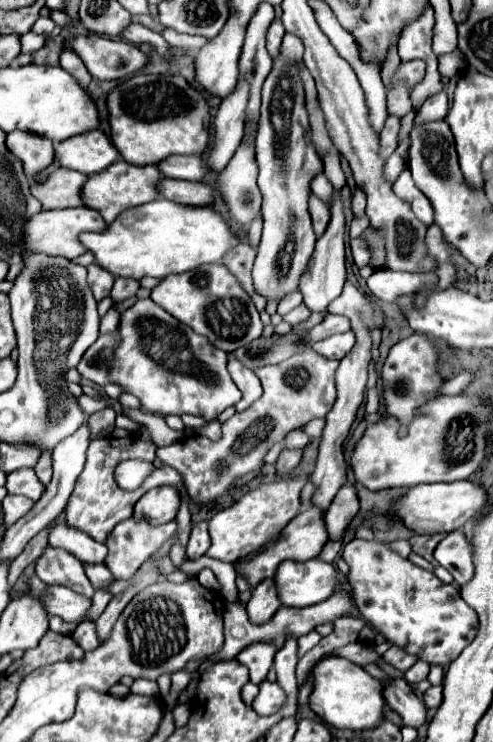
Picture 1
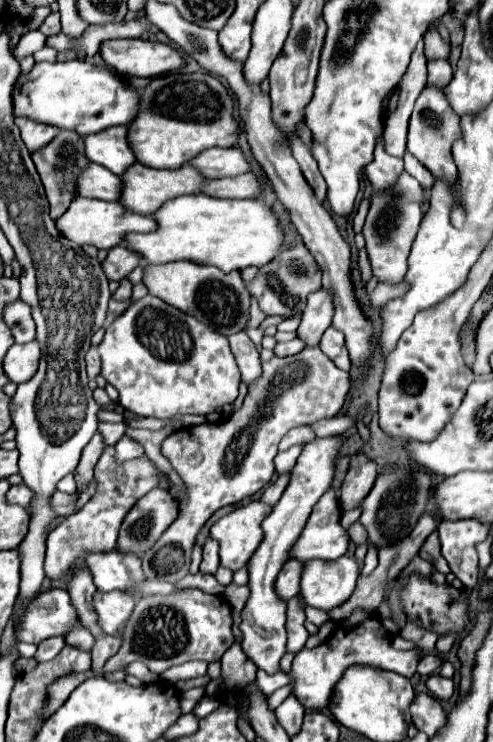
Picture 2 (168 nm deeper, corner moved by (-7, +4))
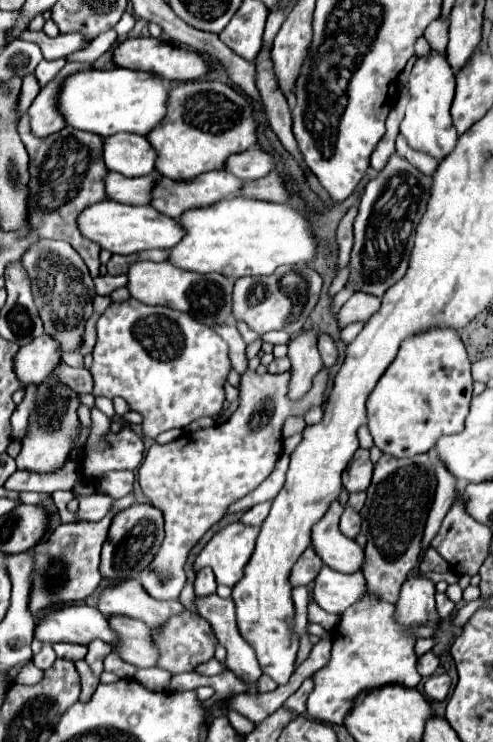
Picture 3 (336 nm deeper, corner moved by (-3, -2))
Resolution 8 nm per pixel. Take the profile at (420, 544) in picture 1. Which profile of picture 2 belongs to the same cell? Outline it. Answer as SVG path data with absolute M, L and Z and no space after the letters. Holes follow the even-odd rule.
M432 532L428 538L426 538L426 542L422 544L422 548L420 548L420 552L418 552L424 560L428 560L430 564L434 564L440 572L444 572L444 574L448 574L450 572L450 568L448 568L448 562L442 558L442 554L440 554L440 542L438 542L438 532Z

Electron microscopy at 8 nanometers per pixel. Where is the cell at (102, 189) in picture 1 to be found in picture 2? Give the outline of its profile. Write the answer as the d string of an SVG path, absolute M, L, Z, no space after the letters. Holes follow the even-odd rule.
M134 162L122 176L122 192L120 192L120 204L126 210L138 212L138 214L152 214L156 212L166 200L182 196L182 194L196 194L200 190L200 184L206 180L196 168L192 168L190 164L184 164L182 168L176 170L158 170L158 168L150 168L144 166L140 162Z

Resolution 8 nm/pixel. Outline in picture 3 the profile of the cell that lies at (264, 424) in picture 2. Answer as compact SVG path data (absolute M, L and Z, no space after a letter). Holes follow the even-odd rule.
M326 368L318 372L314 378L312 390L298 402L292 402L288 394L288 380L290 372L284 374L256 374L246 372L240 382L240 406L232 414L232 418L224 424L202 428L198 432L186 432L178 440L170 444L152 444L142 466L140 466L140 488L150 498L152 506L156 506L166 520L166 538L158 552L158 556L152 560L152 564L140 574L140 584L144 590L158 600L176 600L184 588L186 574L184 574L184 562L190 552L190 548L208 532L212 524L216 524L224 514L226 508L236 502L238 498L246 496L254 488L258 488L274 470L276 460L282 452L282 424L288 416L304 416L304 412L310 406L322 406L324 404L324 390L326 390Z

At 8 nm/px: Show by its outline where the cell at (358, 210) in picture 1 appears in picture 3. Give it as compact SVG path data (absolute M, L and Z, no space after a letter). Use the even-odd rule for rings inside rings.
M352 206L344 218L340 220L338 224L338 230L336 230L336 242L338 242L338 260L336 260L336 274L348 264L348 256L350 256L350 250L352 250L352 224L354 224L354 218L356 218L356 212L358 208Z

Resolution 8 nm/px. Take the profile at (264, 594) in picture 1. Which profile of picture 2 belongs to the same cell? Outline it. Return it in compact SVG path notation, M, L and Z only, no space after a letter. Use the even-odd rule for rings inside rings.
M288 560L282 566L282 572L278 574L278 580L274 584L274 590L282 596L282 600L290 600L300 592L300 574L302 574L302 562Z

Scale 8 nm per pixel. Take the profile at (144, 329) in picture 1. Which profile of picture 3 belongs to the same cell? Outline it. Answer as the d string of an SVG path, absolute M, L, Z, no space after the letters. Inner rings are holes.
M128 298L124 302L112 302L112 306L108 306L104 310L104 314L96 322L96 334L98 334L98 342L96 342L94 352L92 352L94 362L92 362L92 368L90 368L92 378L94 378L92 394L94 396L106 396L106 398L116 398L116 396L124 398L130 404L132 410L136 410L136 412L140 412L144 416L144 422L142 422L144 436L156 438L160 432L166 432L170 428L184 428L184 426L188 426L190 422L194 422L194 420L198 420L202 416L216 416L216 414L220 414L222 404L224 404L224 388L222 388L222 384L226 382L226 376L228 376L232 364L230 364L230 358L228 358L226 342L210 326L194 320L190 314L174 310L174 308L168 308L168 306L148 306L148 304L142 304L142 302L134 300L134 298Z

